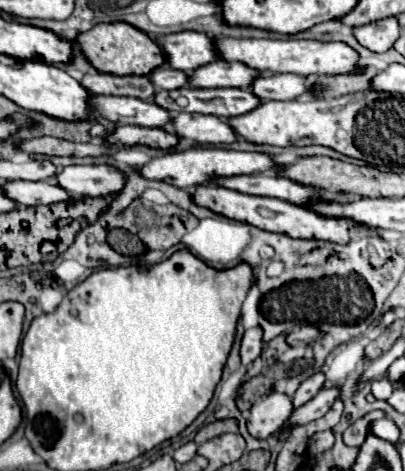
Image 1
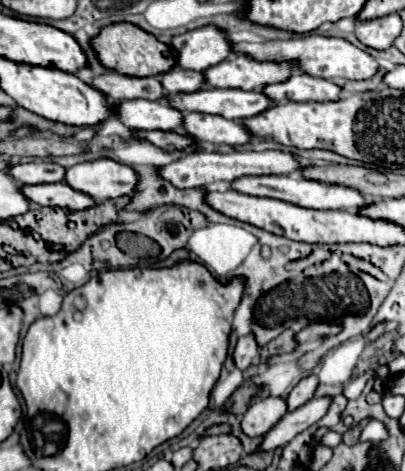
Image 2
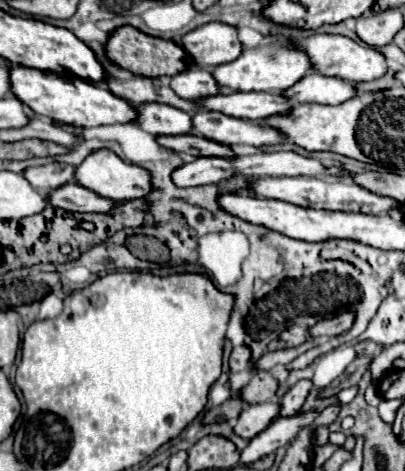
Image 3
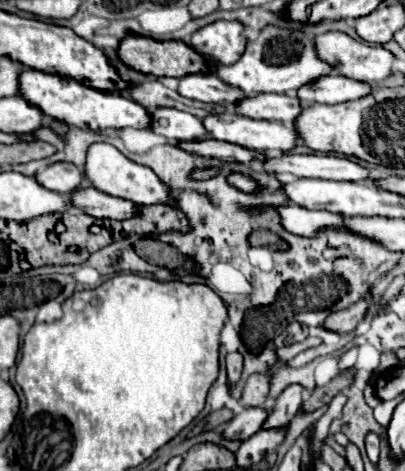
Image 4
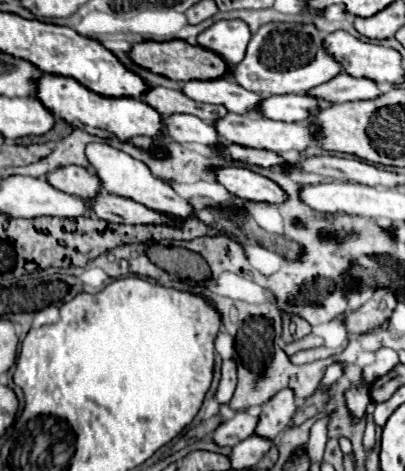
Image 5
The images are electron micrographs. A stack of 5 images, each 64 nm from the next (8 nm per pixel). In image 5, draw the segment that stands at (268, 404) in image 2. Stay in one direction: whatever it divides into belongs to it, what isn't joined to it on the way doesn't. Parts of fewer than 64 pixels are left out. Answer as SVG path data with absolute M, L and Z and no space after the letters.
M240 410L232 420L226 420L224 424L220 424L220 428L214 432L214 440L218 446L236 446L238 442L254 434L256 424L258 424L258 416L252 416L250 412Z

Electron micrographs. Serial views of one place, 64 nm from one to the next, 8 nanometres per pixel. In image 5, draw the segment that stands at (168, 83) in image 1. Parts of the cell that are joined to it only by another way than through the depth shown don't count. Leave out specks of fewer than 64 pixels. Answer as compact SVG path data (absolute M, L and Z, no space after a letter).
M228 76L216 78L216 80L188 80L188 82L182 82L182 92L196 102L224 104L230 112L236 112L236 114L252 112L260 102L258 94L240 88L240 84L236 84Z

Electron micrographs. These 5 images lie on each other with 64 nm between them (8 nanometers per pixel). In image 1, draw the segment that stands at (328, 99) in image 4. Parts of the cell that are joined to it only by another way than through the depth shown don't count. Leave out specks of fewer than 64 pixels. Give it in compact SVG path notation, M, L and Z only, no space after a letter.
M266 74L258 76L250 84L250 92L260 96L262 102L266 100L294 100L298 96L308 94L310 86L306 84L304 76L298 74Z

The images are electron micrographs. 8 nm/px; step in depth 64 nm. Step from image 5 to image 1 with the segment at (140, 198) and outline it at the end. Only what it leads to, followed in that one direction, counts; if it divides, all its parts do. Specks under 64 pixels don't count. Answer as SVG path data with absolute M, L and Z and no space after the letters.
M66 166L56 172L54 182L70 196L106 196L116 194L124 186L124 176L112 166Z

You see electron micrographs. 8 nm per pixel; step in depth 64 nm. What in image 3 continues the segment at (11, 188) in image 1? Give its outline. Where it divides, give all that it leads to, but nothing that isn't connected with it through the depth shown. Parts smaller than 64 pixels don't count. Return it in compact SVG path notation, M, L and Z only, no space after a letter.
M68 182L52 192L48 192L50 206L62 208L66 212L108 212L114 202L102 196L96 196L88 188L78 186L76 182Z

